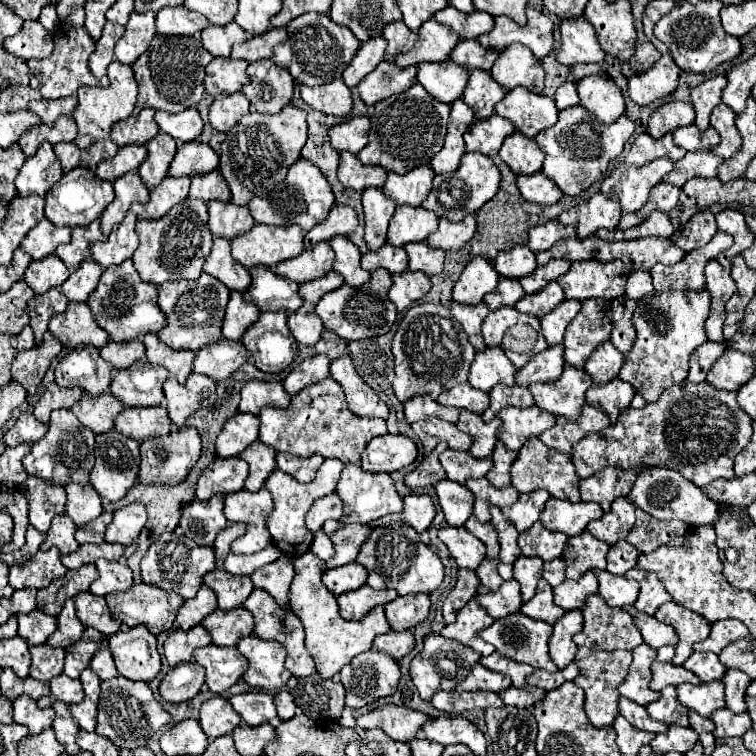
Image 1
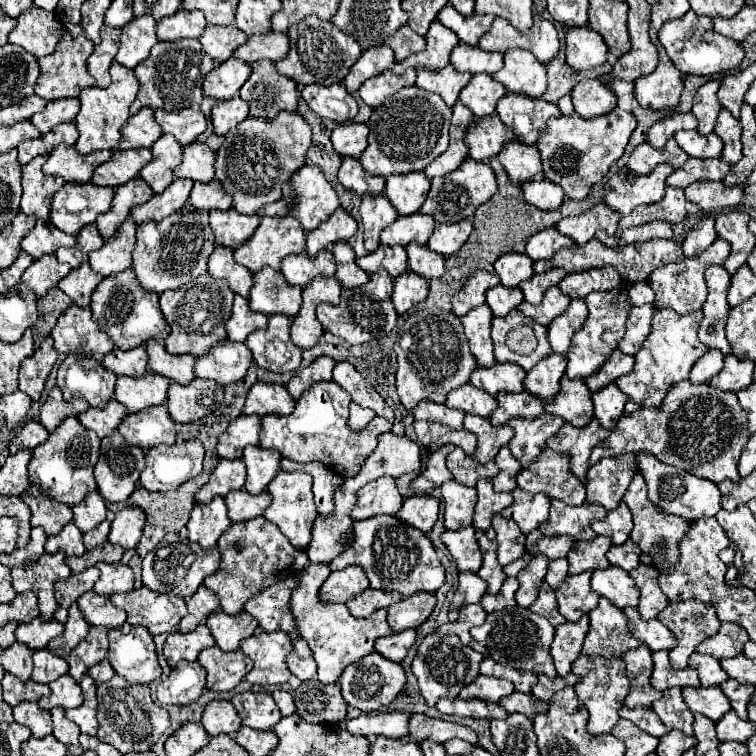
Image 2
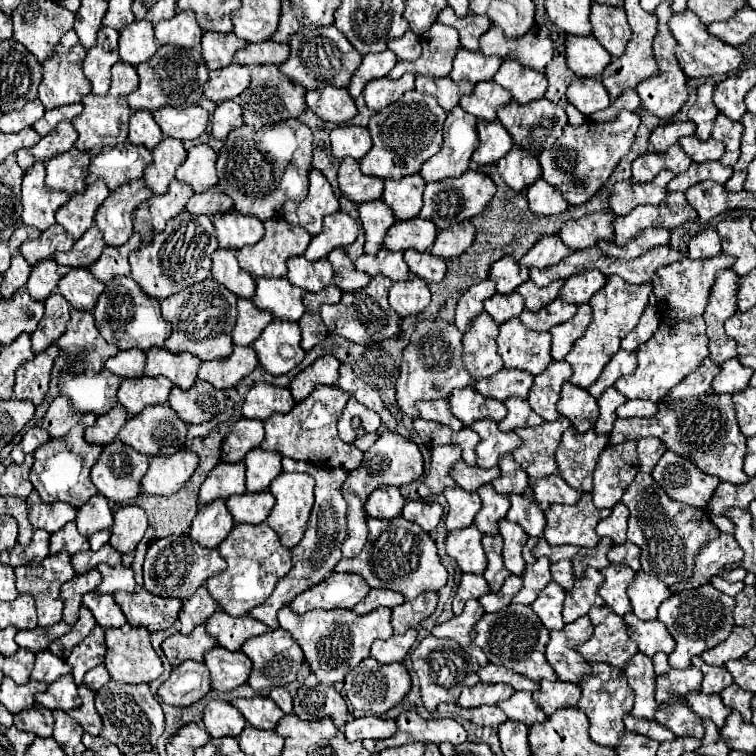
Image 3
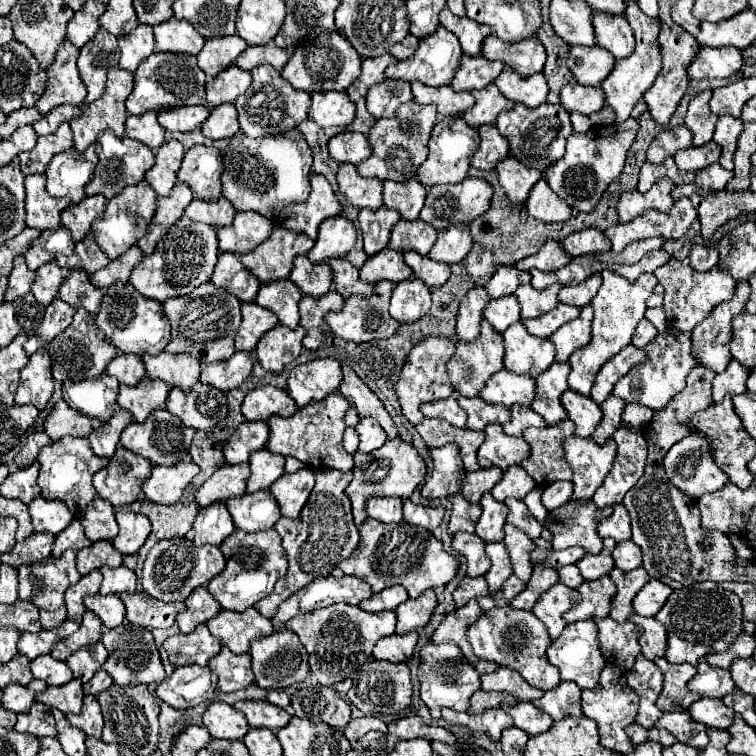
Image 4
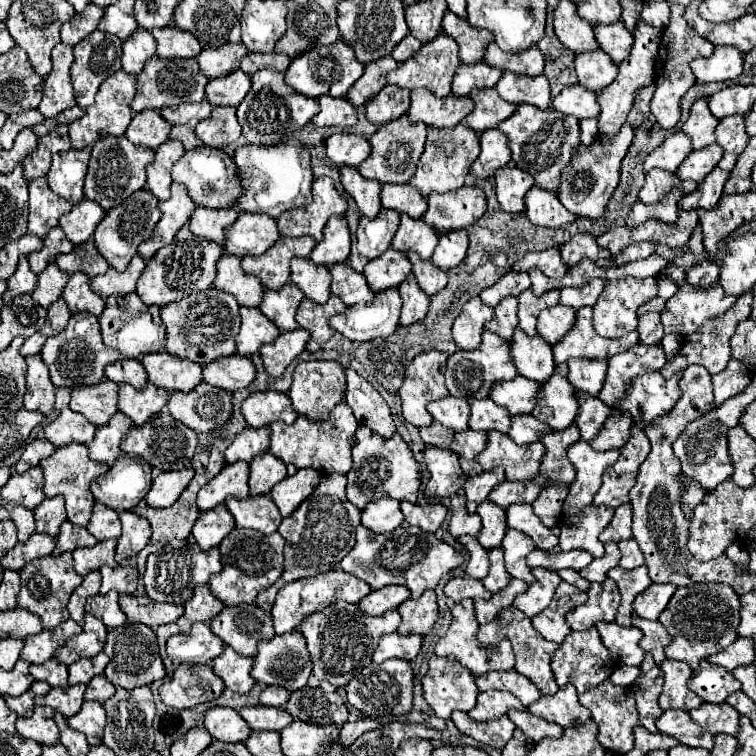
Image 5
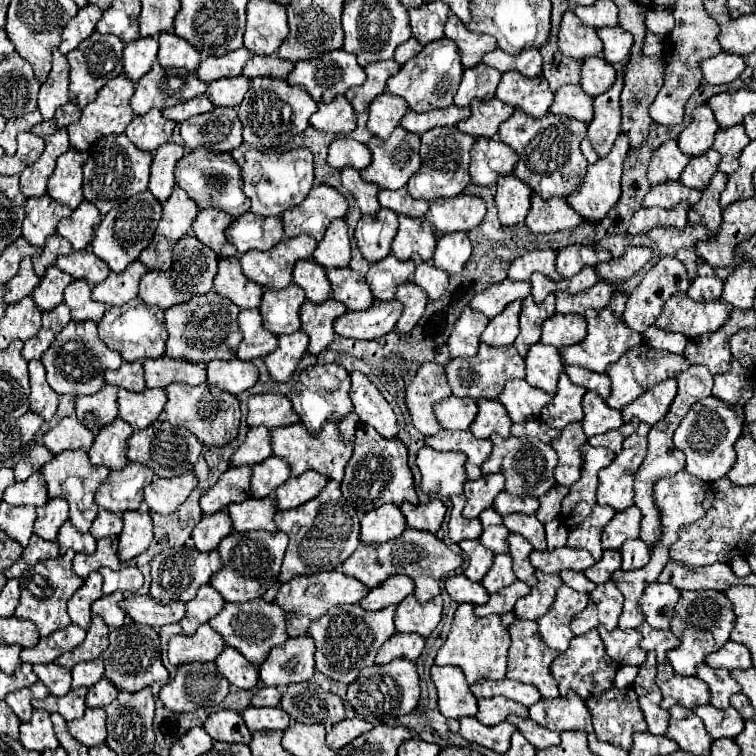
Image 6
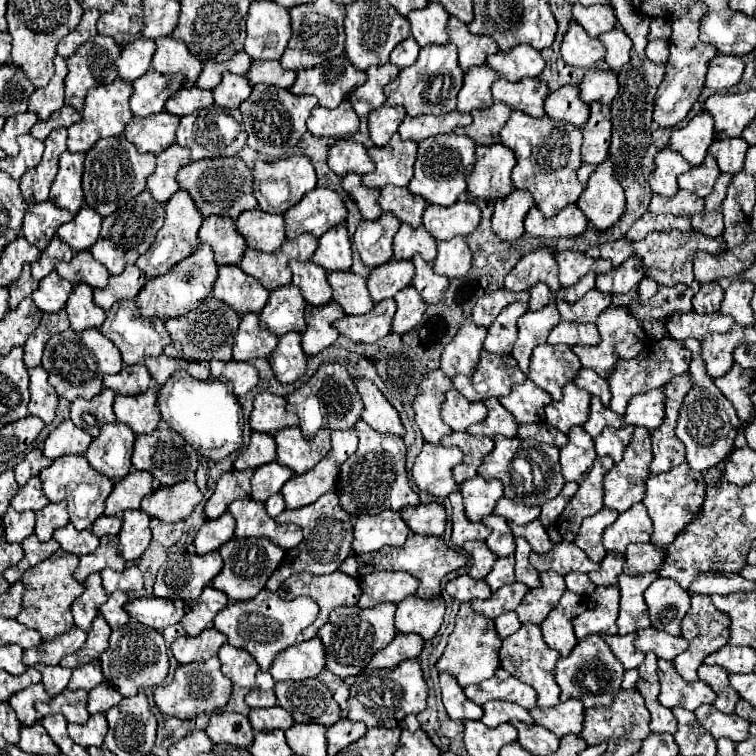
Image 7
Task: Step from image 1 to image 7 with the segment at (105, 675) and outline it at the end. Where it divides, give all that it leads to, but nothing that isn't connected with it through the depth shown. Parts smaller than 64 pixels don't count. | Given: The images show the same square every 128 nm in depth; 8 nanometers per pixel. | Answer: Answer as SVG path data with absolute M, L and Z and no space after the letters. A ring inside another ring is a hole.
M104 682L90 692L88 712L90 714L104 714L104 712L108 712L108 708L116 706L120 700L122 700L122 694L116 688L112 688L112 684Z

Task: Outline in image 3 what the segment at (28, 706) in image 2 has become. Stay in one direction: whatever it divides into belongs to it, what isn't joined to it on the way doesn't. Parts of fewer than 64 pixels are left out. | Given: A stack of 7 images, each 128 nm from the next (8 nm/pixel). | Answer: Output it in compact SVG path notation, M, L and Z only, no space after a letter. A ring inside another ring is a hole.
M34 704L30 710L14 714L14 726L24 732L34 732L36 736L52 736L52 710L44 708L42 704Z

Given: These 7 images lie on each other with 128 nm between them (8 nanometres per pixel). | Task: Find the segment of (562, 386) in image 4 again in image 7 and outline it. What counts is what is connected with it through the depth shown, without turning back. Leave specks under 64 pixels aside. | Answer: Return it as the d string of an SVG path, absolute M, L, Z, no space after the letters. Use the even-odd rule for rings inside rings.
M574 382L564 386L564 398L550 402L546 410L546 422L568 434L572 426L584 426L590 416L590 394L580 390Z

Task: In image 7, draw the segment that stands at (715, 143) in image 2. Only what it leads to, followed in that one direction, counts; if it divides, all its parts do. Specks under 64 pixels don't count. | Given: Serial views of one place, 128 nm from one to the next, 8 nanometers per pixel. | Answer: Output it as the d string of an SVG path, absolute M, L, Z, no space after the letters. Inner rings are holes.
M706 156L706 160L700 166L690 168L688 172L678 176L678 186L682 190L696 192L698 196L706 198L712 192L718 176L720 176L720 168L718 168L716 160L712 156Z

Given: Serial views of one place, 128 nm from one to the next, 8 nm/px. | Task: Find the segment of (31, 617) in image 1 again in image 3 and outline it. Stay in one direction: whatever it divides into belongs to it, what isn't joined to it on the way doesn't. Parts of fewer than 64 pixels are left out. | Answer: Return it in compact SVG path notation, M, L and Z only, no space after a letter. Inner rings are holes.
M58 622L54 626L48 626L48 628L34 628L34 630L20 630L16 634L16 644L20 648L26 648L34 654L42 652L42 650L48 650L50 642L54 642L56 638L64 636L66 632L70 632L72 626L68 626L66 622Z

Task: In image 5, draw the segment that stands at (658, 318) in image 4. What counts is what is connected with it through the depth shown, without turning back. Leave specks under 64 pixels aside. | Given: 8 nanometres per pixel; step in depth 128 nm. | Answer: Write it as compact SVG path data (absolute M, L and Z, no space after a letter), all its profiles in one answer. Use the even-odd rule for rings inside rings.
M666 334L660 342L660 346L664 348L664 353L667 360L675 356L675 353L682 348L682 336L676 334Z

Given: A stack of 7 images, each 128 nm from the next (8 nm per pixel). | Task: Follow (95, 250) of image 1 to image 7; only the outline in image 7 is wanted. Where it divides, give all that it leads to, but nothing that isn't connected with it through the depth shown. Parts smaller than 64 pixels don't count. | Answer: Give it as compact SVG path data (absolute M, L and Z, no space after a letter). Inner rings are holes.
M128 266L120 276L112 276L106 288L94 290L94 302L106 312L114 302L134 300L144 284L146 284L144 272L140 272L136 266Z

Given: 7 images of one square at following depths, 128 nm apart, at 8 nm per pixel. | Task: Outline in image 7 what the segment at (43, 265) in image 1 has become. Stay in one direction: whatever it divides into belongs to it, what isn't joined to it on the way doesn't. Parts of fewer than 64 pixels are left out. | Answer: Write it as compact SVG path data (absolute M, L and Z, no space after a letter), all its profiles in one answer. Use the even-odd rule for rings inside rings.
M50 272L40 280L38 290L32 294L32 300L42 312L60 312L66 306L66 300L72 292L72 284L62 280L56 272Z

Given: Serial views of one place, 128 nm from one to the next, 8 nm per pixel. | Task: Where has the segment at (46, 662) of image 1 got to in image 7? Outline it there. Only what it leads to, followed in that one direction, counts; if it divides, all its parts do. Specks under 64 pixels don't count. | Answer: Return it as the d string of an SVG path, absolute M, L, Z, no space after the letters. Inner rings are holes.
M36 664L34 668L36 668L42 676L44 676L42 684L44 684L46 692L48 692L50 696L60 694L60 692L68 686L70 676L72 676L72 672L70 672L68 668L62 668L62 666L46 666L46 664Z

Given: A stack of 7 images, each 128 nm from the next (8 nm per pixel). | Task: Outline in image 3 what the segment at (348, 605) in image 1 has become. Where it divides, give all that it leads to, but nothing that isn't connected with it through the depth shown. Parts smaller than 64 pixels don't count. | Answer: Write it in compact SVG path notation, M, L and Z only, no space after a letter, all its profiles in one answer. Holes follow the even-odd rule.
M370 590L370 594L358 602L352 610L356 614L368 614L380 606L388 606L388 608L394 608L394 606L400 606L404 602L404 596L400 596L400 592L394 592L394 590Z

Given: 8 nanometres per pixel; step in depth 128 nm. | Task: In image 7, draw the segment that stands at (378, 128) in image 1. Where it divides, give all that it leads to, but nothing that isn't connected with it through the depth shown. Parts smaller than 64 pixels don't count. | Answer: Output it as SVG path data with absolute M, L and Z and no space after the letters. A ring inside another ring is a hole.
M398 134L382 148L370 146L368 156L376 164L376 170L372 174L364 174L362 184L370 188L384 188L388 184L400 188L406 186L414 174L416 150L416 142L402 140Z

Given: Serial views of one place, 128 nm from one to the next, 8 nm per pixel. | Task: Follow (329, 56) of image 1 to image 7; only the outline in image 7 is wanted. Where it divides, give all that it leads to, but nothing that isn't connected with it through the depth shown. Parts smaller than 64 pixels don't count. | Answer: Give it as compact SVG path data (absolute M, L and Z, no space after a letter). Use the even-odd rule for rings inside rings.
M342 54L332 60L326 60L322 66L296 72L296 82L290 92L294 96L316 96L320 106L336 108L352 90L362 86L364 80L366 74L356 70Z

